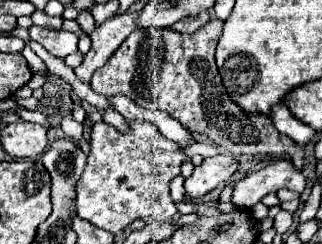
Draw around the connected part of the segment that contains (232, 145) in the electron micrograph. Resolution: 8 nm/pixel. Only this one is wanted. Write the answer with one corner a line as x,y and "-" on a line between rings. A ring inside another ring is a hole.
210,17
210,21
194,33
176,33
172,29
134,31
114,51
114,55
100,67
90,81
90,87
104,95
124,93
134,99
140,107
162,109
178,119
190,133
208,135
214,145
240,155
290,155
298,171
304,169
304,152
290,137
276,131
270,117
246,113
242,107
232,103
230,95
222,85
214,61
214,49
222,35
222,21
-
140,45
142,45
142,71
140,71
-
142,97
142,99
140,99

